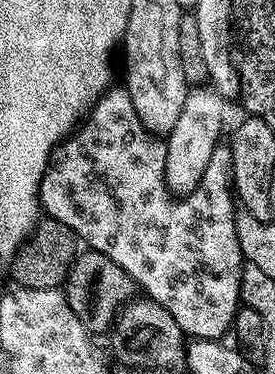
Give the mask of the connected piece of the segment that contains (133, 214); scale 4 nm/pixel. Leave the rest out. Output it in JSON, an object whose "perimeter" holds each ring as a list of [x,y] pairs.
{"perimeter":[[[112,86],[103,93],[100,98],[87,113],[80,127],[76,128],[74,133],[62,140],[54,152],[51,153],[51,161],[47,164],[47,172],[43,175],[42,182],[39,183],[39,202],[42,211],[46,213],[50,219],[61,222],[65,226],[69,226],[69,230],[75,232],[76,237],[80,241],[83,240],[88,249],[93,252],[105,254],[113,262],[117,262],[117,266],[121,266],[121,270],[125,270],[125,274],[129,274],[129,278],[133,278],[136,285],[145,291],[146,299],[156,300],[161,306],[165,306],[165,310],[169,310],[169,314],[173,314],[173,322],[177,322],[177,326],[181,326],[184,337],[194,338],[196,340],[223,340],[224,337],[232,331],[235,323],[235,315],[241,307],[239,291],[241,290],[241,274],[245,257],[239,239],[237,238],[237,226],[235,218],[237,215],[237,200],[233,195],[233,179],[231,176],[231,150],[227,146],[216,147],[213,158],[209,162],[209,166],[205,170],[205,174],[201,178],[201,182],[195,187],[188,196],[176,198],[169,189],[167,189],[167,179],[165,178],[165,158],[167,157],[167,145],[156,133],[149,131],[141,122],[141,118],[137,118],[137,110],[133,110],[133,102],[131,95],[127,93],[126,87]]]}

